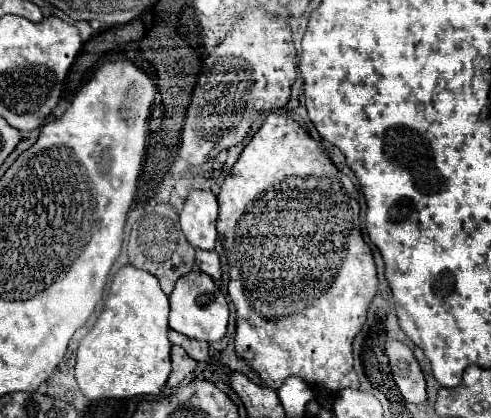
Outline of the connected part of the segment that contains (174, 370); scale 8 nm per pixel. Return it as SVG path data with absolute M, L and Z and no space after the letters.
M181 346L171 348L171 376L167 380L167 386L177 386L187 374L195 370L195 360L187 356L187 352Z

